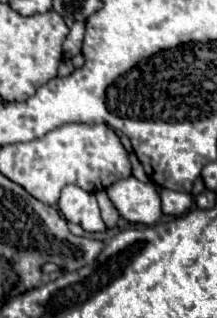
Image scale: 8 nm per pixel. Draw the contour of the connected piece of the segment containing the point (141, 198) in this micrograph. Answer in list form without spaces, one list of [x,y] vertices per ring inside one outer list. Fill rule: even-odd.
[[[135,176],[107,188],[115,208],[129,222],[155,224],[161,218],[161,200],[153,182],[139,182]]]

